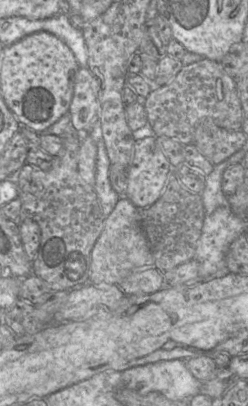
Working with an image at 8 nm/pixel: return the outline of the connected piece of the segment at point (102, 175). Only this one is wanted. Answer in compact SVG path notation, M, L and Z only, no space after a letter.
M100 122L95 124L88 134L97 144L96 175L93 189L99 199L103 216L106 218L114 210L120 195L113 190L109 180L111 162L103 140Z

